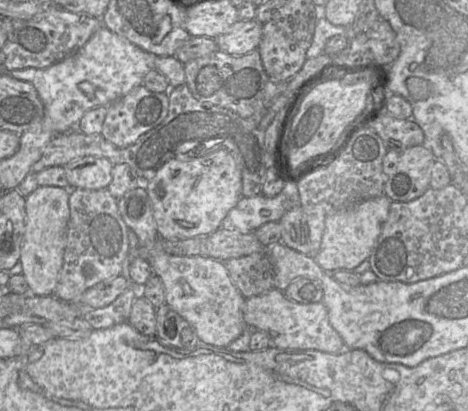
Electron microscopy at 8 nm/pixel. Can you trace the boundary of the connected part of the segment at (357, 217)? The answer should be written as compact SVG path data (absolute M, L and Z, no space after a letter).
M383 194L327 215L320 250L314 257L317 264L326 272L337 270L352 272L360 263L368 260L371 250L388 218L391 202Z

